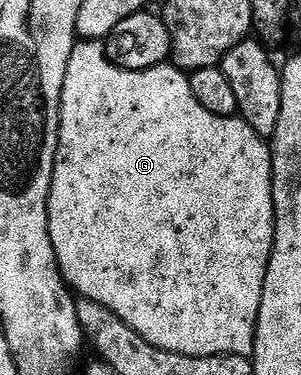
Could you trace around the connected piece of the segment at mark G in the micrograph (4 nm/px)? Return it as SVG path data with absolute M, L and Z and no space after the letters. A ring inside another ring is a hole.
M77 42L70 65L66 65L66 81L62 85L60 144L52 174L52 192L48 198L48 224L56 260L69 288L77 296L110 309L114 317L122 317L122 321L126 321L134 333L150 341L150 345L186 357L251 356L256 344L258 313L262 309L262 293L276 232L272 149L262 136L246 125L244 119L218 117L202 109L202 105L198 105L198 97L194 97L191 78L179 67L165 65L145 71L118 69L106 57L103 42Z

